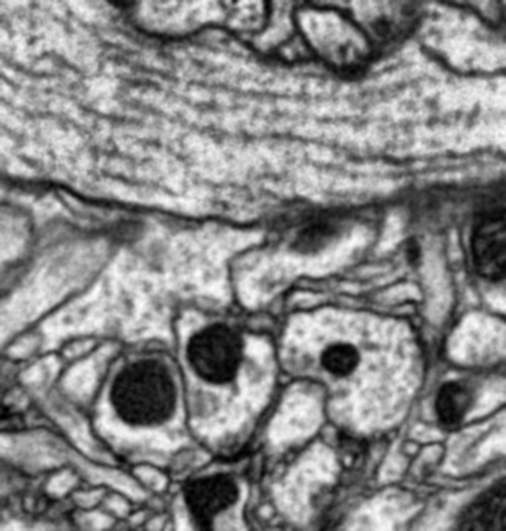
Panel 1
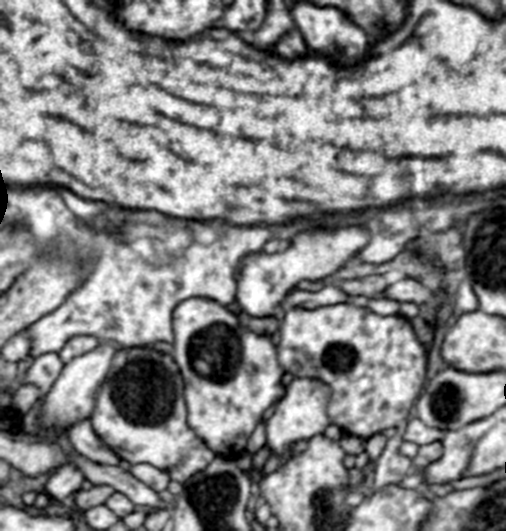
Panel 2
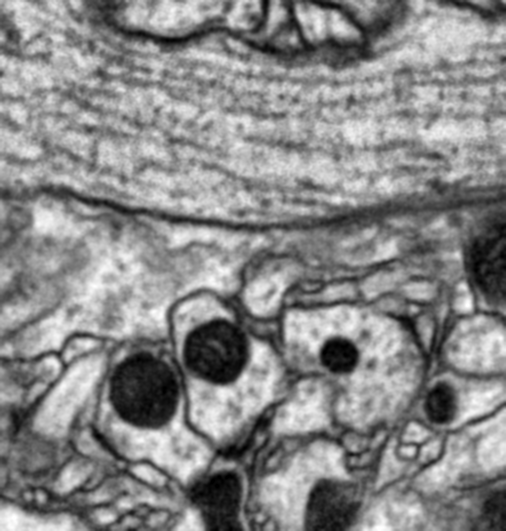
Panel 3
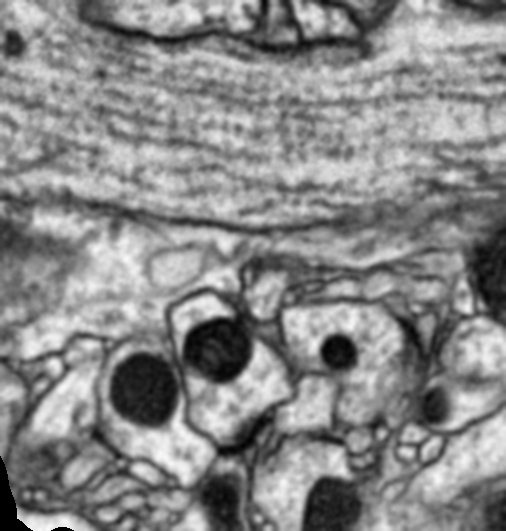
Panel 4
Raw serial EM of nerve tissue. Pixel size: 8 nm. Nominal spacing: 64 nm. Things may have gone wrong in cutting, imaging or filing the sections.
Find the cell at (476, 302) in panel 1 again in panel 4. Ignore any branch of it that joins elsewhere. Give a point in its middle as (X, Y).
(463, 293)

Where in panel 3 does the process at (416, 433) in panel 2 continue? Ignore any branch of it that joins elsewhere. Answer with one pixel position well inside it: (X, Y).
(415, 433)

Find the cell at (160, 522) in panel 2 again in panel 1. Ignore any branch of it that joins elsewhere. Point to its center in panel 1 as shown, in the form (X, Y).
(155, 526)

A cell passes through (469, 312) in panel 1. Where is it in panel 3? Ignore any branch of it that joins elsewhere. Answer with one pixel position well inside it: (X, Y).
(480, 346)

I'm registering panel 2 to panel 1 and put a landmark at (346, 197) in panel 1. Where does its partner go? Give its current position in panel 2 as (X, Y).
(346, 197)

